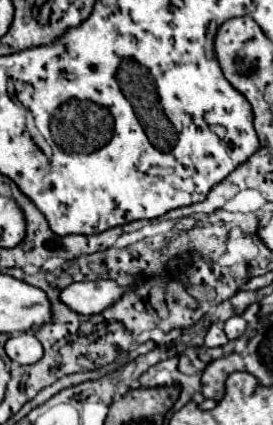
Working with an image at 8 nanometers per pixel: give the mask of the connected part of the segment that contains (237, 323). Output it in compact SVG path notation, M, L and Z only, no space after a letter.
M230 317L226 323L224 323L224 333L228 339L238 339L246 329L246 321L242 317Z

